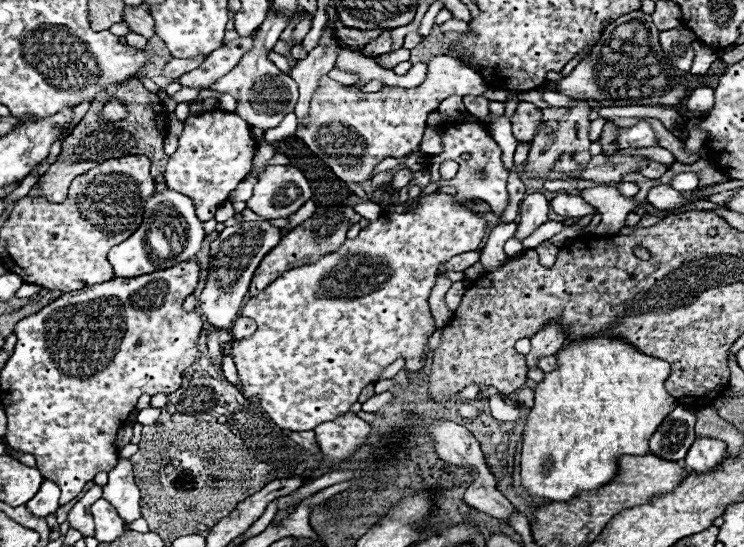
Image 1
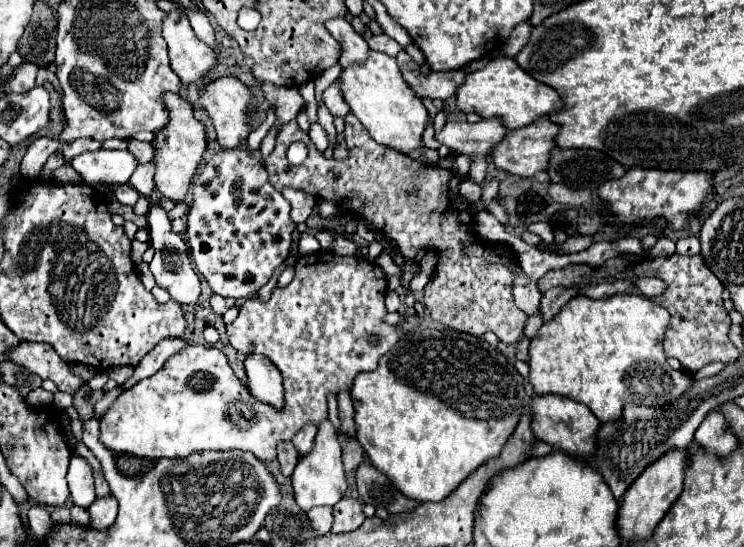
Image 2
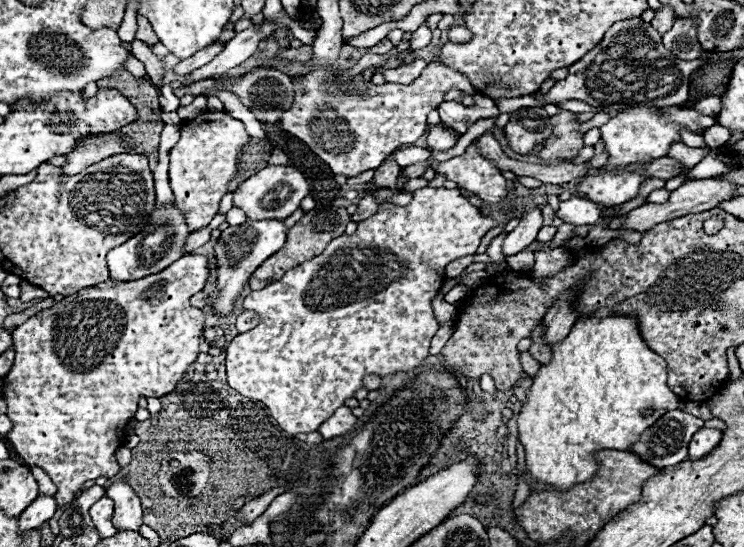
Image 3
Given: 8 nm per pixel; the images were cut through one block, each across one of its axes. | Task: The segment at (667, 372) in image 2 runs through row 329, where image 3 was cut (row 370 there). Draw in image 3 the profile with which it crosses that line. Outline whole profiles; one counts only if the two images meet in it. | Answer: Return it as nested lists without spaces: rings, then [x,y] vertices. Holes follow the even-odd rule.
[[[602,308],[598,314],[576,322],[570,336],[566,336],[558,346],[552,346],[552,362],[540,368],[526,396],[528,400],[518,414],[518,430],[526,452],[528,476],[534,482],[560,492],[570,490],[576,484],[584,484],[596,476],[600,468],[594,458],[596,452],[630,452],[644,430],[648,430],[662,414],[678,408],[680,404],[680,398],[666,386],[664,358],[648,350],[632,318],[614,316],[610,308]]]

